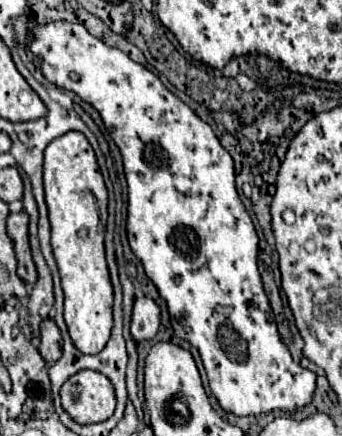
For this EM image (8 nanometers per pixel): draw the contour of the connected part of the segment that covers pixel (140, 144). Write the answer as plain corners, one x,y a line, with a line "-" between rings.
29,20
27,30
33,36
29,50
41,60
43,76
51,84
75,92
101,114
103,124
111,126
111,138
123,156
129,186
129,246
141,260
159,296
167,302
175,336
199,350
211,394
219,406
235,416
259,416
273,410
293,412
297,406
309,404
315,392
315,374
301,368
281,342
257,268
259,238
235,190
233,160
219,144
211,126
171,94
151,70
133,62
119,48
111,48
91,36
83,24
67,20
37,24

